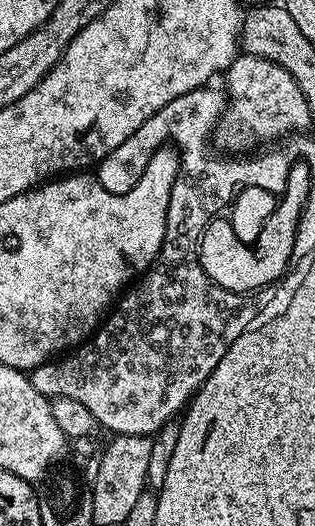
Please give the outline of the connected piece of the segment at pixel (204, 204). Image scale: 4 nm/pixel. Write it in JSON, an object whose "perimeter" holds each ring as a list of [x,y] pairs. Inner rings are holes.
{"perimeter":[[[277,147],[266,148],[269,149],[266,153],[256,155],[229,155],[226,161],[214,157],[211,149],[203,149],[203,155],[201,149],[189,153],[187,165],[181,165],[175,187],[171,187],[165,238],[157,258],[116,302],[115,308],[88,341],[32,370],[35,391],[50,399],[66,397],[75,403],[83,403],[83,407],[95,415],[98,426],[102,430],[110,429],[113,435],[155,435],[188,406],[211,371],[215,371],[219,359],[227,355],[227,347],[250,329],[258,320],[257,312],[261,309],[260,296],[225,290],[204,273],[198,253],[200,239],[210,220],[216,218],[222,212],[220,209],[224,210],[244,188],[263,187],[276,195],[283,193],[284,185],[289,183],[291,158],[283,150],[273,148]]]}

